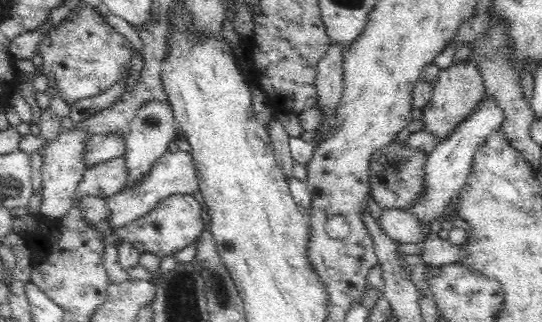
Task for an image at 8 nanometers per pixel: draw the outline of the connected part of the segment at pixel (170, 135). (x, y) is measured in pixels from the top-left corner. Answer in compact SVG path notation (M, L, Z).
M159 101L145 103L131 120L129 133L124 138L127 174L125 186L136 186L137 182L147 179L147 175L153 169L157 159L160 159L168 151L169 143L175 141L179 136L179 128L168 103L160 103Z

